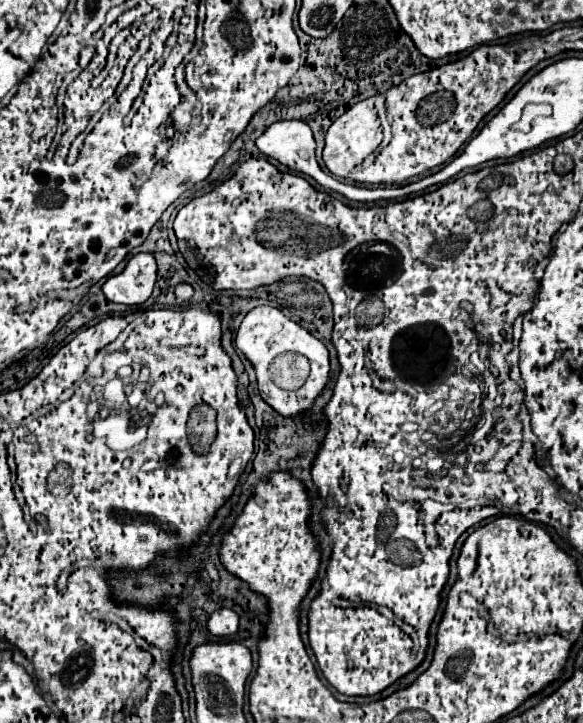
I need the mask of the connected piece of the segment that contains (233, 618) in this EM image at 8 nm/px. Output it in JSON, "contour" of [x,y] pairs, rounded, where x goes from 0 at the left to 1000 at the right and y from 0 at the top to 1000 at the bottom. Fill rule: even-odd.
{"contour":[[[377,841],[360,849],[355,870],[367,880],[395,880],[408,871],[408,849],[391,841]]]}

